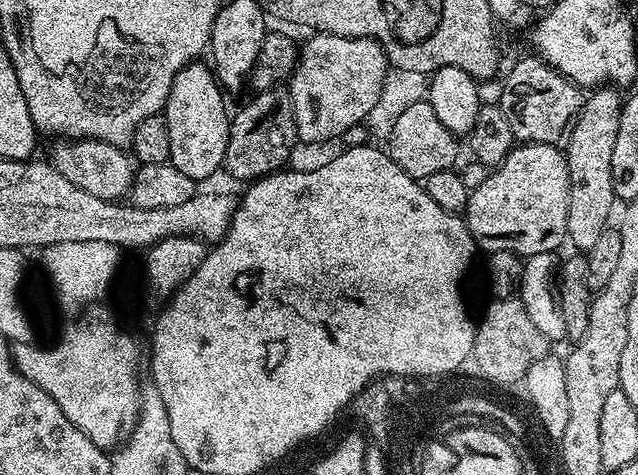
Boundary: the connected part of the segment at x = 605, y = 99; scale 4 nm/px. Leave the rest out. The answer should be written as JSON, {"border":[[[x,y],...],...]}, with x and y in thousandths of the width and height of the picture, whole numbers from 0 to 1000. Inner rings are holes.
{"border":[[[934,183],[914,206],[909,240],[900,259],[900,284],[887,307],[890,366],[893,368],[893,436],[887,453],[890,480],[889,505],[904,516],[904,526],[920,528],[937,512],[944,486],[955,480],[953,455],[959,448],[959,429],[969,417],[962,402],[962,377],[956,352],[962,335],[962,299],[969,293],[969,259],[975,204],[959,183]]]}

